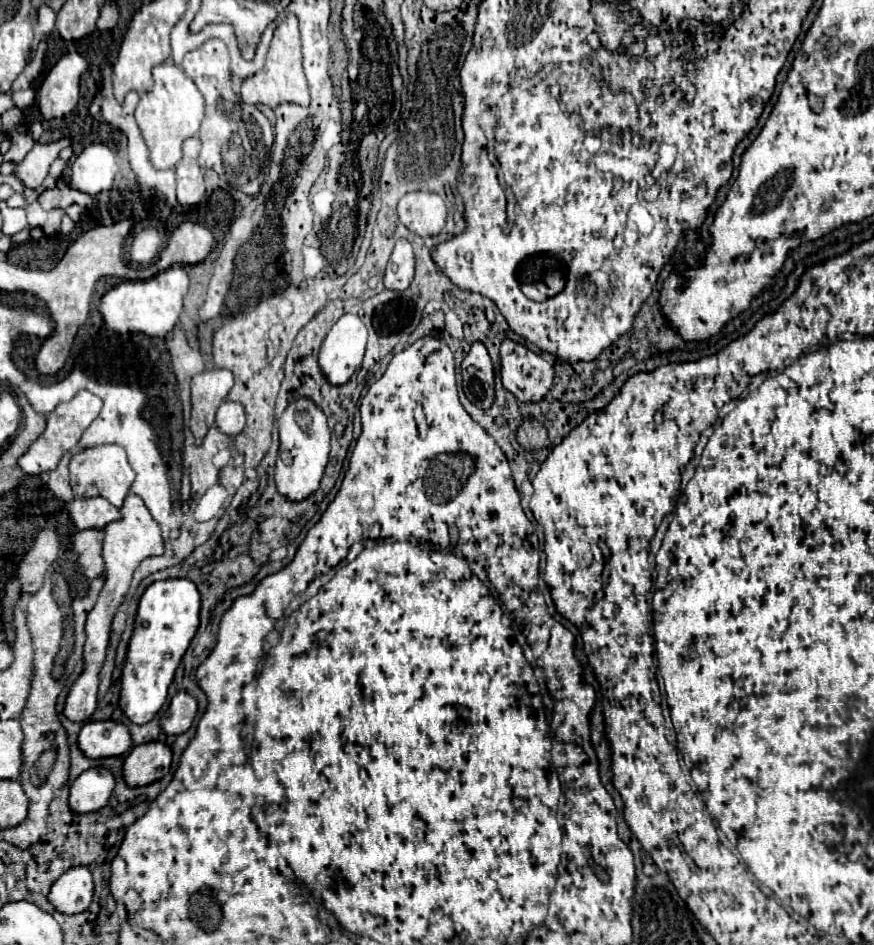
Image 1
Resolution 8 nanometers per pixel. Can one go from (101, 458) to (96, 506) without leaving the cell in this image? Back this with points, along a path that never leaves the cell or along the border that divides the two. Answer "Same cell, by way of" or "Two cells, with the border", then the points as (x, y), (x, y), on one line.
Two cells, with the border (86, 498), (104, 497), (104, 499), (110, 501), (110, 503), (112, 503), (114, 507), (117, 507), (120, 510)

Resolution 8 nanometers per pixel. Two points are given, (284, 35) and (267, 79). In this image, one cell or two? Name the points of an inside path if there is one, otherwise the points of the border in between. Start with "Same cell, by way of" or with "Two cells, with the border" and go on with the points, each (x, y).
Same cell, by way of (285, 59)

